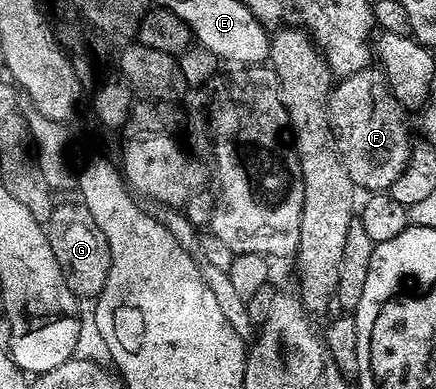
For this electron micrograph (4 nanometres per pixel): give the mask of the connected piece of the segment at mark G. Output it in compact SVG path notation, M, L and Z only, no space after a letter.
M58 202L53 208L48 223L44 224L45 236L51 245L51 253L55 253L55 261L59 261L59 273L63 273L63 281L67 281L67 289L77 296L78 300L96 300L101 294L103 285L107 285L107 277L111 269L111 249L107 245L107 237L99 225L87 213L85 204Z

